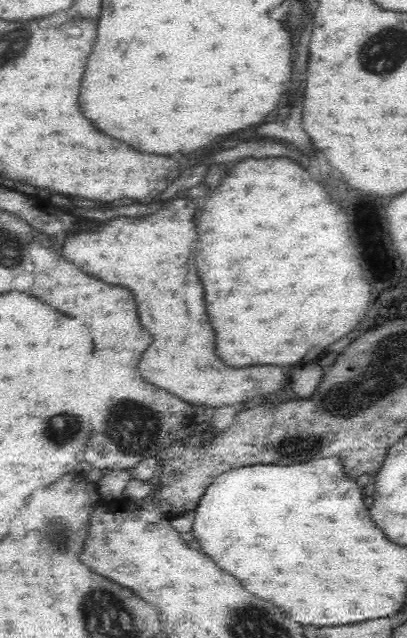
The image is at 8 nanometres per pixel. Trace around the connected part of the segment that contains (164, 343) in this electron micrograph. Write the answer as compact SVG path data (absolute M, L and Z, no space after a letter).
M171 199L156 214L150 214L142 220L138 218L116 218L106 224L96 234L78 232L70 236L66 246L62 246L62 256L82 268L86 274L110 284L110 286L124 286L134 292L138 316L142 326L152 334L154 342L144 352L140 360L140 374L150 384L172 392L178 400L186 404L206 406L206 408L222 408L222 406L240 406L260 396L272 396L284 392L288 386L288 372L280 366L260 366L260 374L240 374L240 370L228 368L216 356L216 334L206 314L204 302L204 288L196 274L194 266L194 246L196 246L196 203L192 199Z

